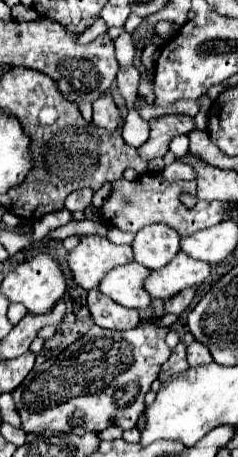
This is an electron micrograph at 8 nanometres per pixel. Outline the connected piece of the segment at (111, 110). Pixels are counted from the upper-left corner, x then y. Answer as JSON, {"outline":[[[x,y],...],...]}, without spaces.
{"outline":[[[106,93],[104,97],[96,99],[94,107],[94,123],[102,129],[108,129],[110,133],[118,131],[124,127],[124,117],[120,115],[118,105],[114,103],[114,97],[110,93]]]}

